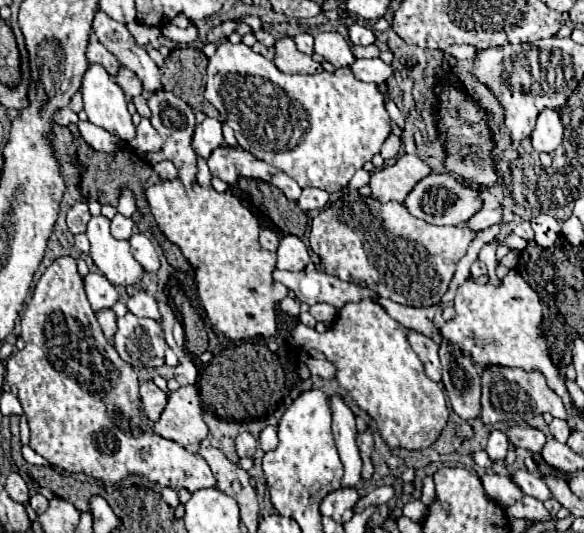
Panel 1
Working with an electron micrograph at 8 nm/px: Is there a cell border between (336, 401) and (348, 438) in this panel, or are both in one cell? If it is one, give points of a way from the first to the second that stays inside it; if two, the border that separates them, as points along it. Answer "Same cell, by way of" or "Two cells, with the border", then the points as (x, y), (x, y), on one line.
Same cell, by way of (342, 420)

